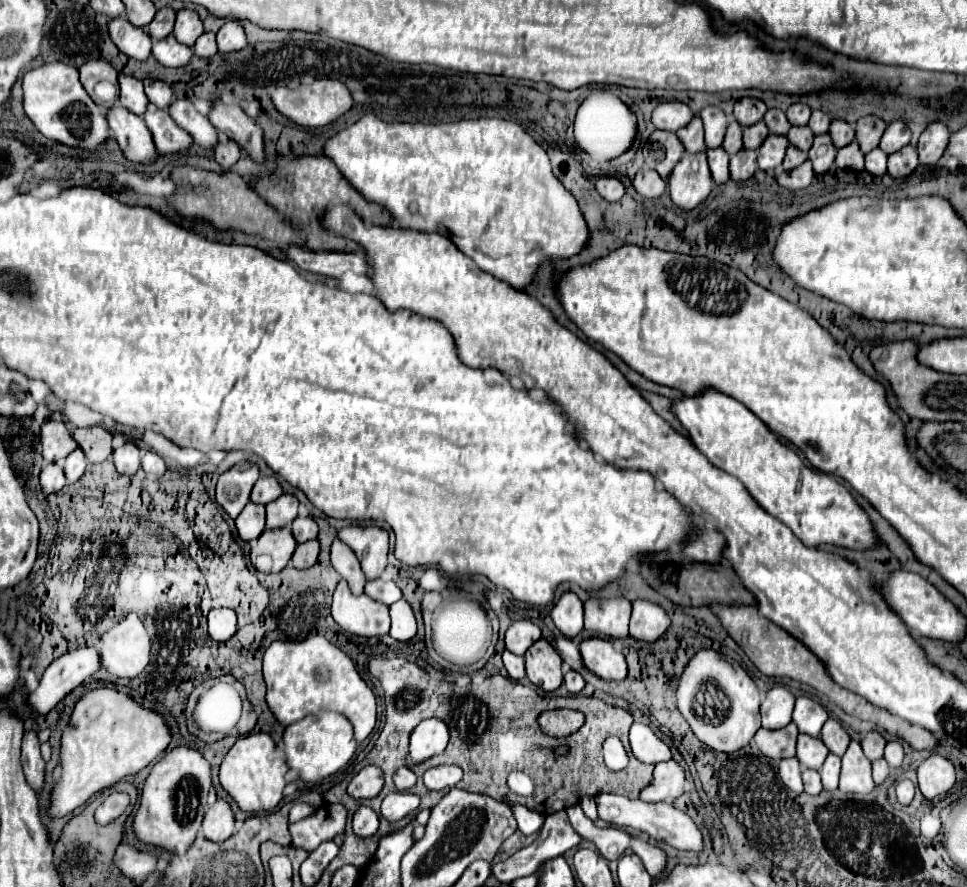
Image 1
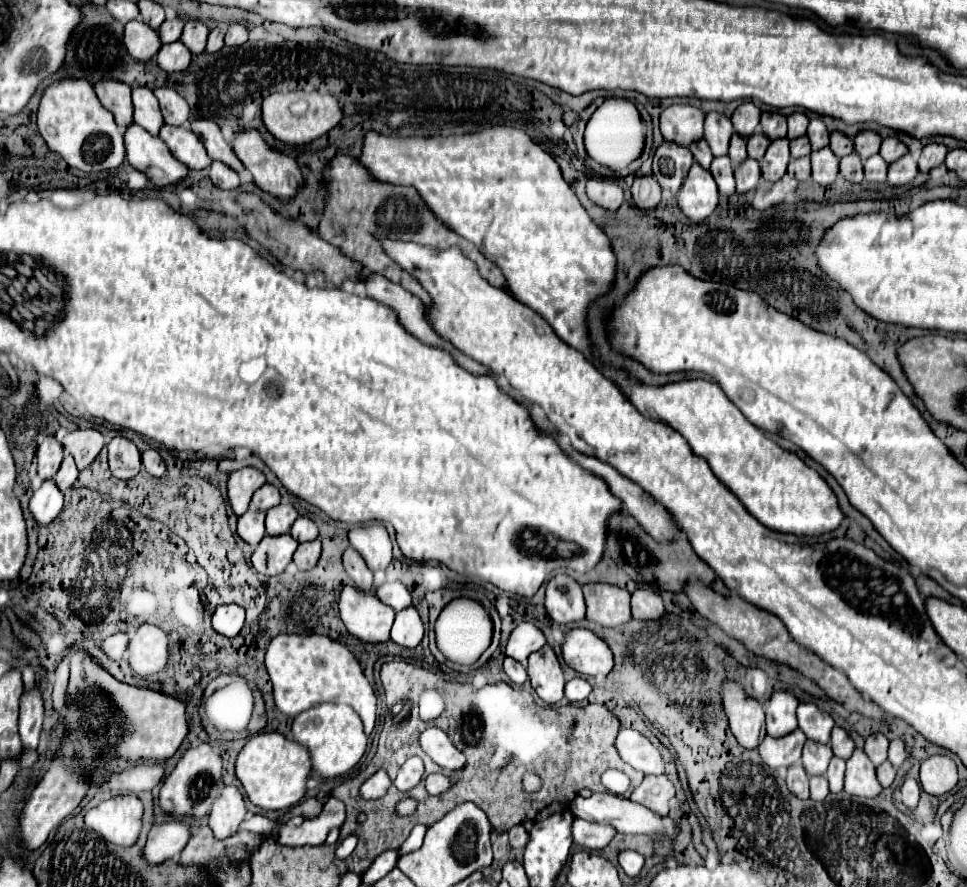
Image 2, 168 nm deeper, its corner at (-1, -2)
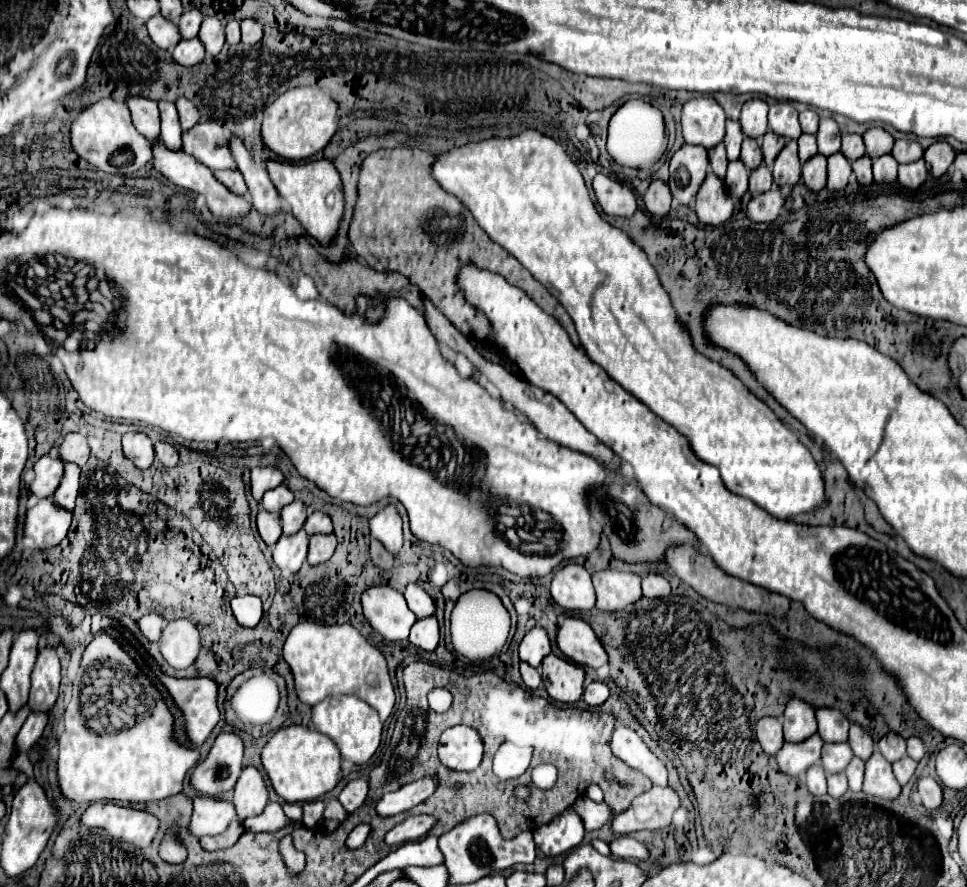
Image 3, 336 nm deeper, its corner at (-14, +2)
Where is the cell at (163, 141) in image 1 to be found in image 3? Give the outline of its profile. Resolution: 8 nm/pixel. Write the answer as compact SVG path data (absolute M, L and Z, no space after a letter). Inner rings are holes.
M214 121L198 123L190 131L184 131L182 149L206 167L210 167L212 171L236 165L228 151L228 129Z

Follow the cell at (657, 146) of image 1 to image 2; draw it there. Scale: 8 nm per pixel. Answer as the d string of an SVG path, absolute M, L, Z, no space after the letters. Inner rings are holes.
M665 141L657 149L657 155L653 159L653 177L659 181L661 189L667 189L673 195L677 195L683 185L683 179L687 177L691 163L693 163L693 155L689 147Z

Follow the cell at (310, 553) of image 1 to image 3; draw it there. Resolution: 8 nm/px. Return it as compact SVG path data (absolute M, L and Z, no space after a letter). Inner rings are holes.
M312 535L310 537L310 551L308 551L308 563L320 565L326 563L336 549L336 535Z

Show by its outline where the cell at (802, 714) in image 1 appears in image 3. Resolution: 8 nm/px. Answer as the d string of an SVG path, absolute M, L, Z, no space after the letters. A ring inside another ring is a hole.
M818 707L816 709L816 721L818 721L818 733L828 743L840 743L848 739L848 727L850 721L840 709L832 707Z

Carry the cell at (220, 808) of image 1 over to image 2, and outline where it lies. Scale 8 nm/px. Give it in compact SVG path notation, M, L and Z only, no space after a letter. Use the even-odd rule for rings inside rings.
M233 785L223 787L219 799L215 801L209 817L209 827L213 829L217 839L225 839L237 831L245 817L245 799L241 791Z

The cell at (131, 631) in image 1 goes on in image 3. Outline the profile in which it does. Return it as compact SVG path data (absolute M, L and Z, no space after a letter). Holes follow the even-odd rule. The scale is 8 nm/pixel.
M174 619L162 629L160 653L174 669L186 669L194 663L200 649L198 629L188 619Z

